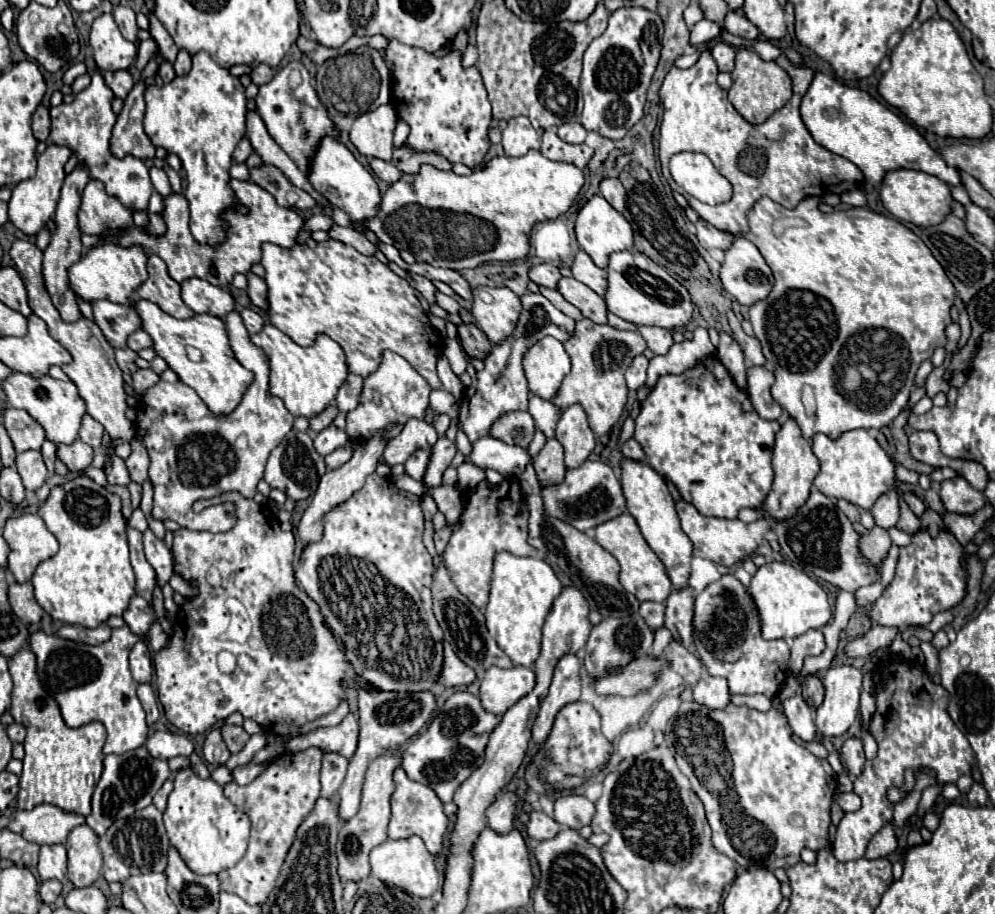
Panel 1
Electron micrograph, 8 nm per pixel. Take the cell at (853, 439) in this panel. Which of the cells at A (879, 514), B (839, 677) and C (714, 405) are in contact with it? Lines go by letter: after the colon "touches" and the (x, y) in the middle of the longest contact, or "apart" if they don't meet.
A: touches (880, 496)
B: apart
C: apart

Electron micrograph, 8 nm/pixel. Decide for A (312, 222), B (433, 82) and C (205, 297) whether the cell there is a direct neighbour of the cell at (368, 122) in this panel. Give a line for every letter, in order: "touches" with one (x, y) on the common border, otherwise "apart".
A: apart
B: touches (395, 110)
C: apart

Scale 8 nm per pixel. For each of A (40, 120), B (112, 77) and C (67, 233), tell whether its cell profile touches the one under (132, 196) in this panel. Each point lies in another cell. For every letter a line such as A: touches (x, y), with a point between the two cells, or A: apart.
A: touches (50, 124)
B: touches (107, 84)
C: touches (86, 169)

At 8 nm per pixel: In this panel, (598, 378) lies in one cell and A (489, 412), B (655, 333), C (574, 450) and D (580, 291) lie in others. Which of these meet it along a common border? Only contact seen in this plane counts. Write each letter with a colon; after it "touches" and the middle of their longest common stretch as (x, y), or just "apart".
A: touches (572, 334)
B: touches (642, 337)
C: touches (586, 415)
D: touches (593, 320)

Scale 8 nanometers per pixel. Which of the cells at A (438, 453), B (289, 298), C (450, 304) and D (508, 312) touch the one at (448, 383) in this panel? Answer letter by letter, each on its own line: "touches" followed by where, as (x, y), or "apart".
A: apart
B: touches (437, 373)
C: apart
D: apart

